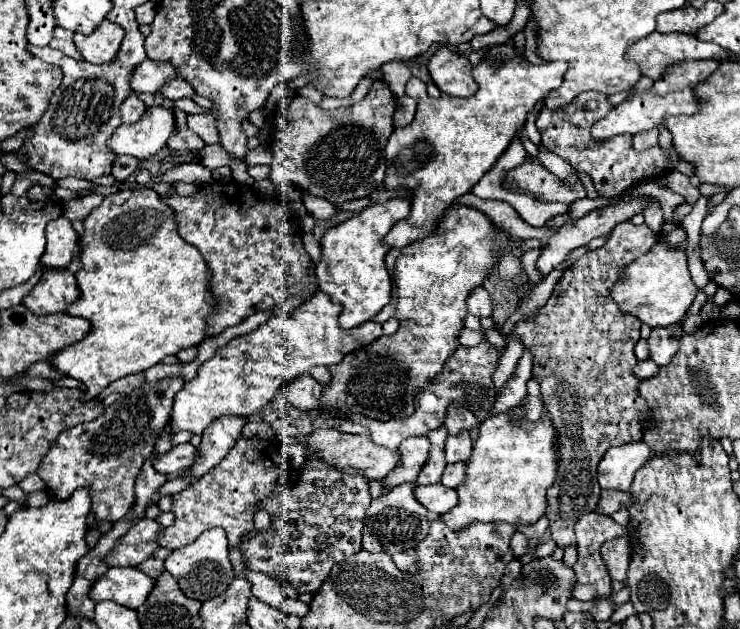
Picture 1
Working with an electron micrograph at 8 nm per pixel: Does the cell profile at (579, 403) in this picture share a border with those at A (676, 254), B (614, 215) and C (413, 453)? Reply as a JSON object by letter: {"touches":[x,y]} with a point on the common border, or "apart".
{"A":{"touches":[620,280]},"B":{"touches":[619,223]},"C":"apart"}

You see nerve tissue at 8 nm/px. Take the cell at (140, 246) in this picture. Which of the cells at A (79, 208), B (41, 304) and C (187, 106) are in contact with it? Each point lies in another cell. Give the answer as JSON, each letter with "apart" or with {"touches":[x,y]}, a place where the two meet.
{"A":{"touches":[95,207]},"B":{"touches":[80,293]},"C":"apart"}

